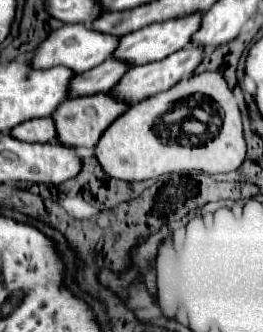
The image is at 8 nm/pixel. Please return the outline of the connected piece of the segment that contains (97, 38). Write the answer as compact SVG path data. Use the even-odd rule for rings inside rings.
M64 24L62 28L58 28L56 32L52 32L36 50L36 54L32 56L32 64L34 68L52 68L52 66L68 66L70 70L74 70L76 74L82 74L98 64L102 64L104 60L114 56L114 50L118 48L120 38L118 36L110 36L104 32L96 32L90 26L82 26L82 24Z

